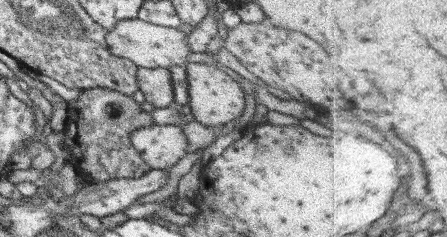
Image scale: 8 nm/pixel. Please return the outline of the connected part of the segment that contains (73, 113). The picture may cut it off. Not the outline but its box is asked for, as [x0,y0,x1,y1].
[63,88,153,183]

